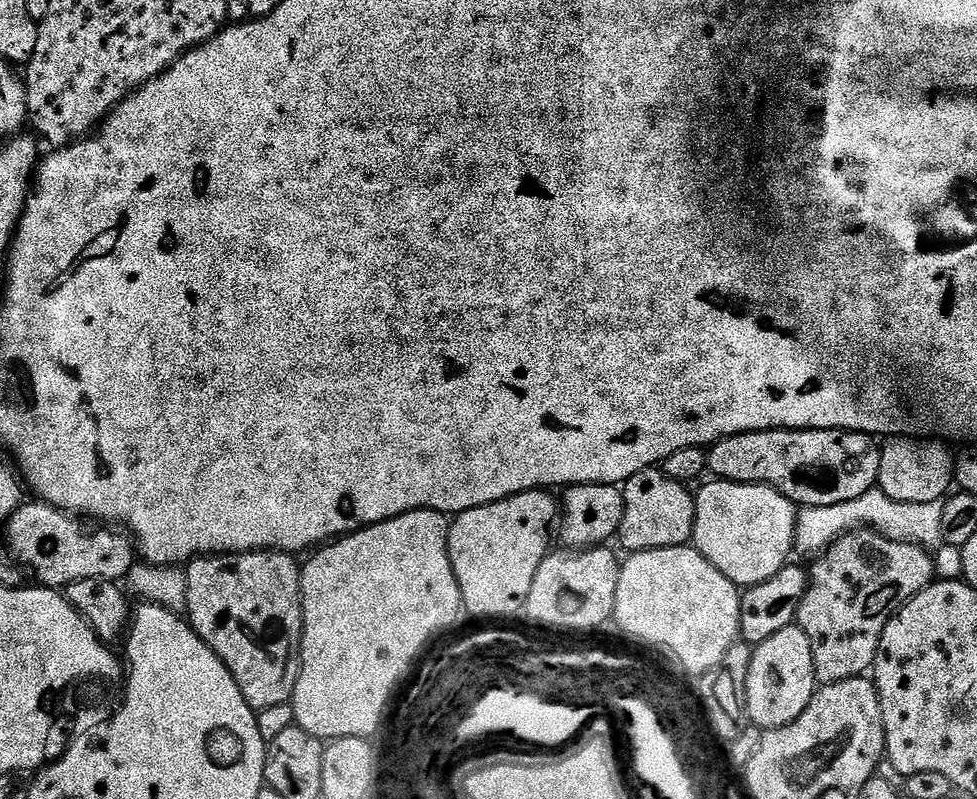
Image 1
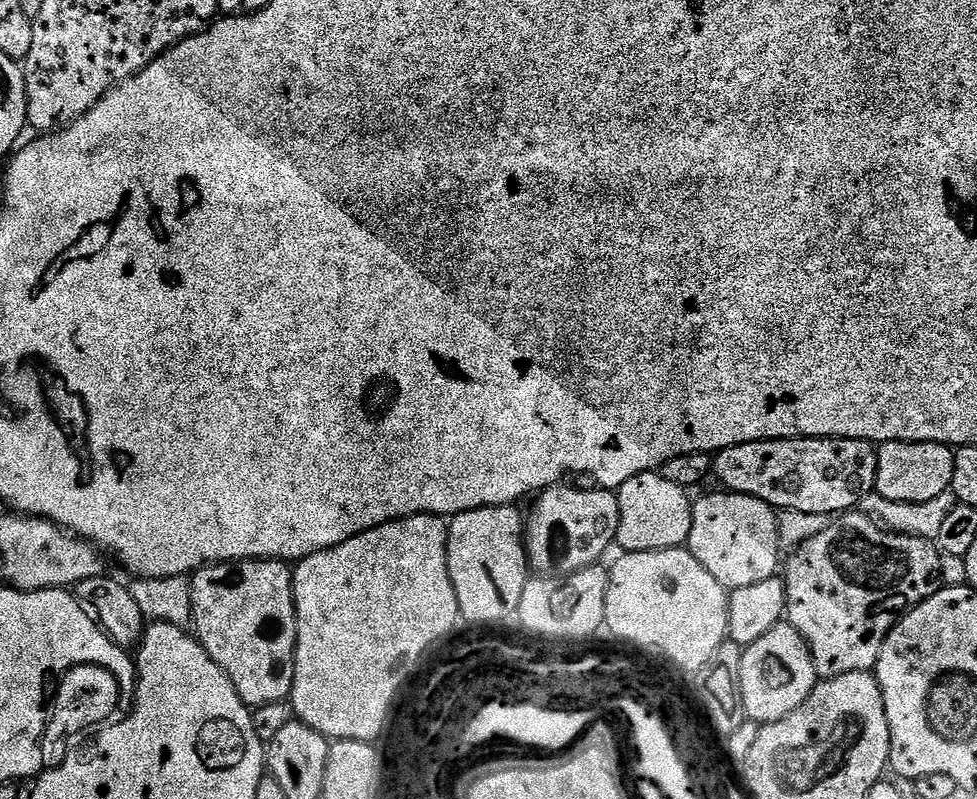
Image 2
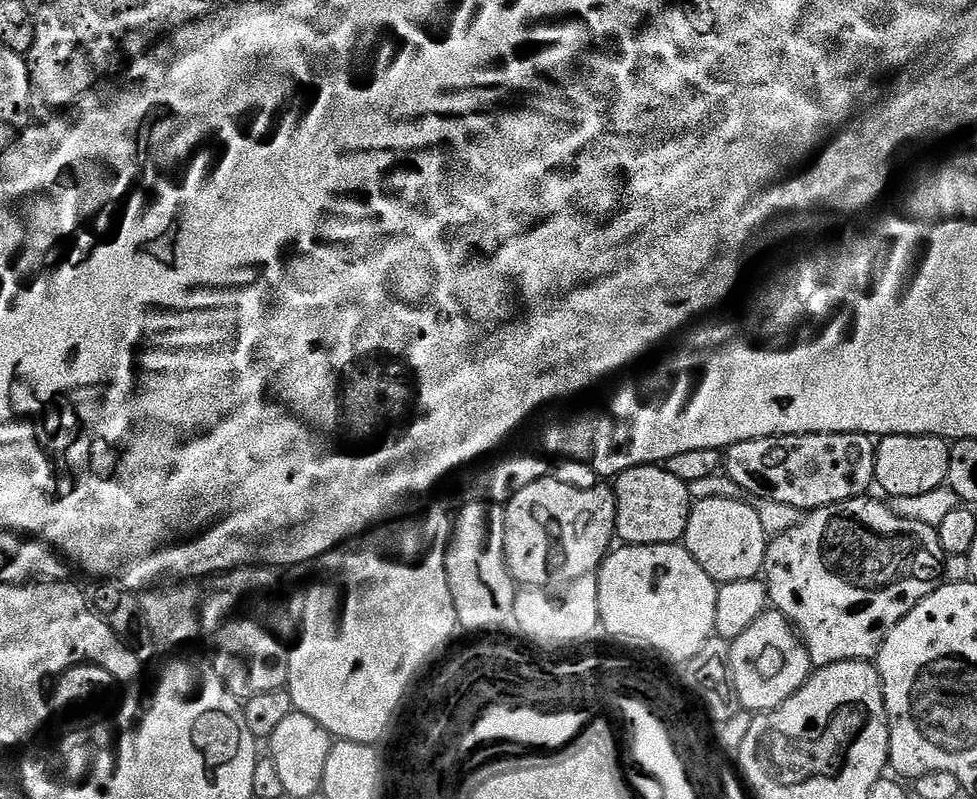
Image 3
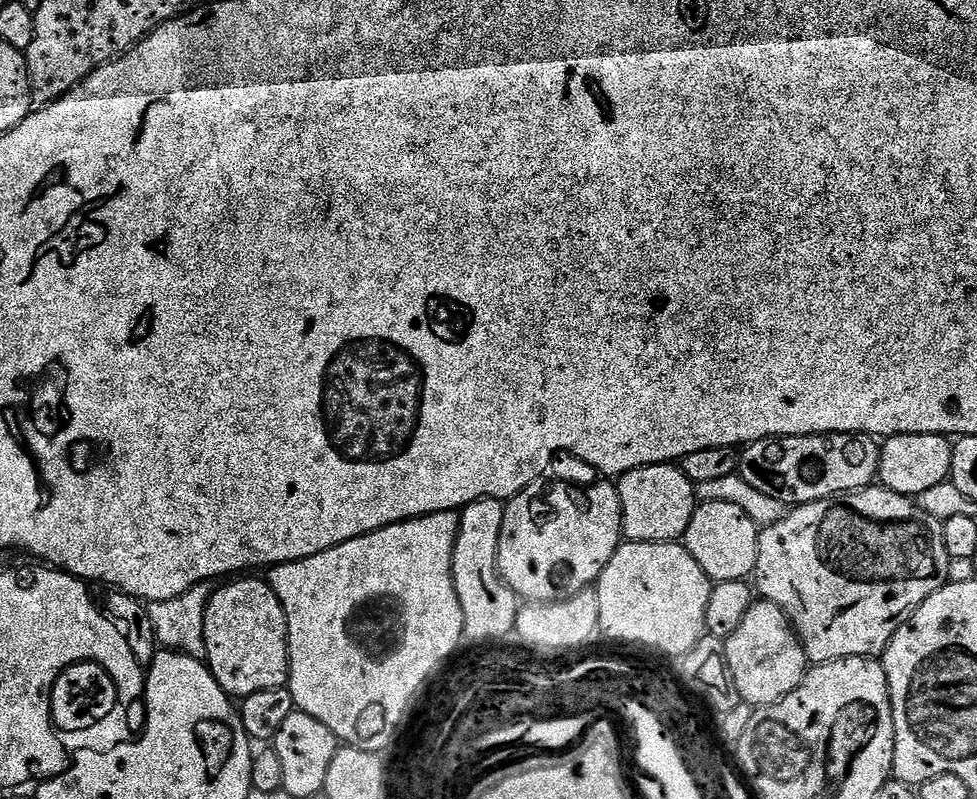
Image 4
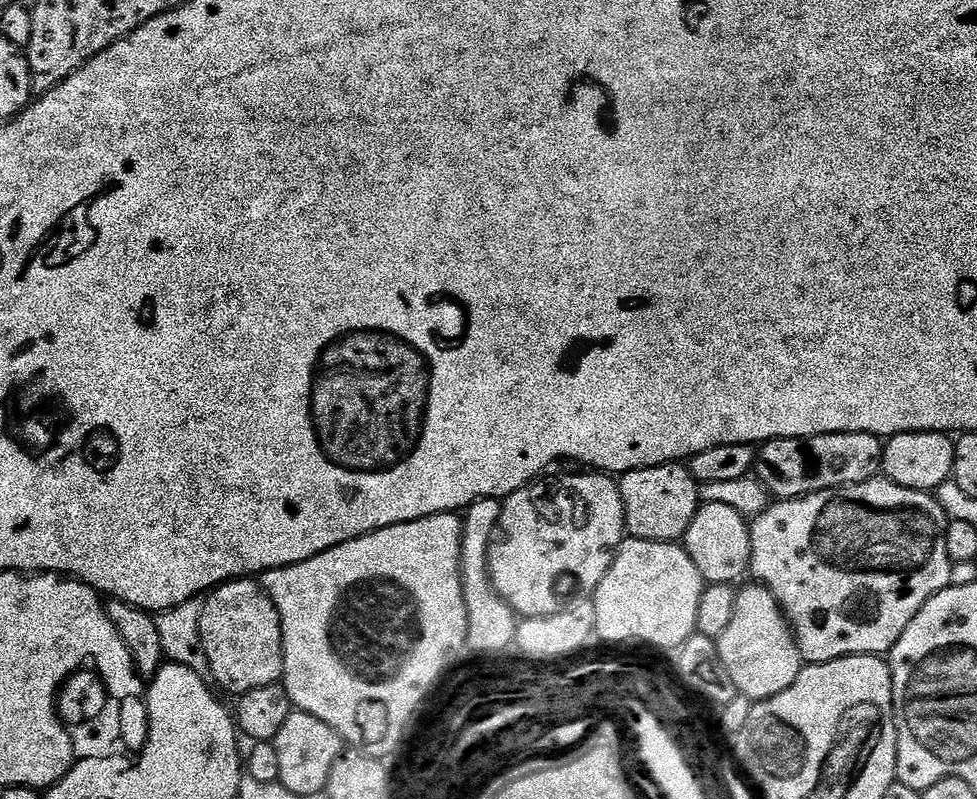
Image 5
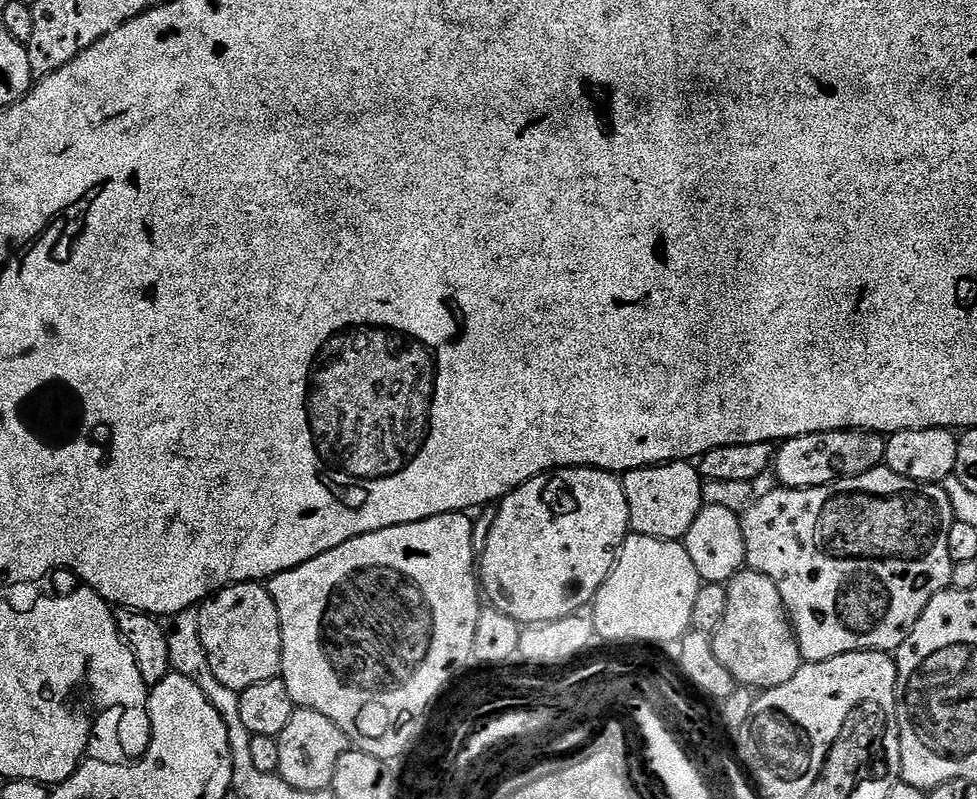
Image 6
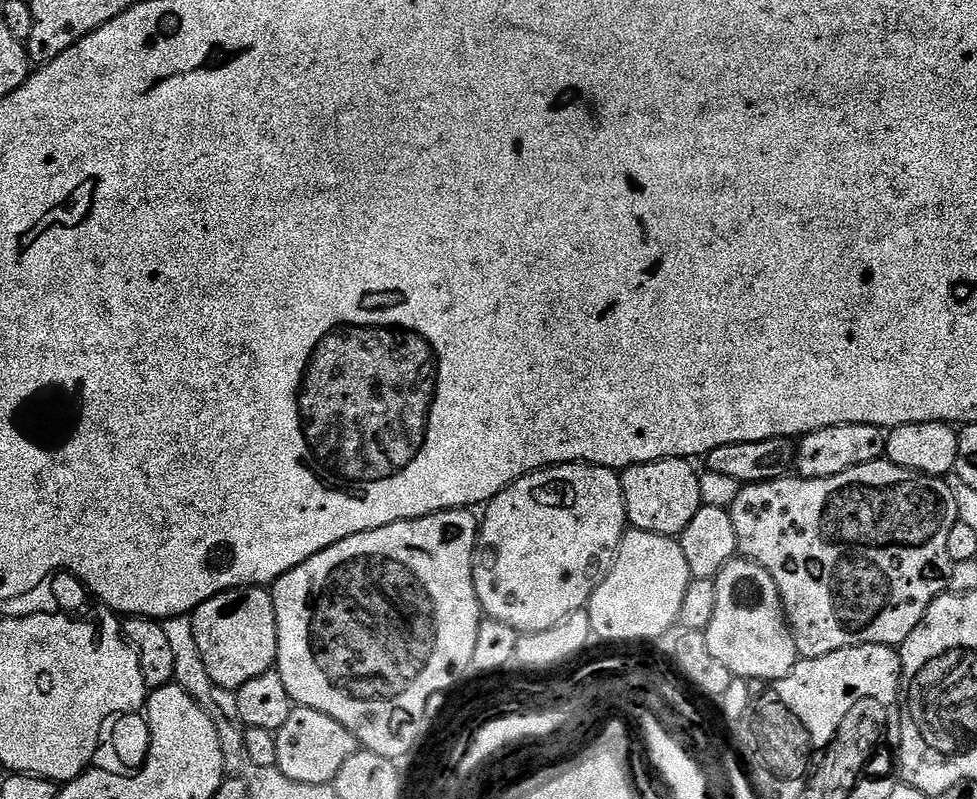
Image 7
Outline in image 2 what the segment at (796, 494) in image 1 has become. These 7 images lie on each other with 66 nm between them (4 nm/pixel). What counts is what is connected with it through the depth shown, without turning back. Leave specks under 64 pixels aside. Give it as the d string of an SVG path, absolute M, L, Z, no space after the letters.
M837 436L755 440L715 453L714 476L727 491L765 500L777 510L832 518L853 511L875 489L876 453L869 441L839 440Z

